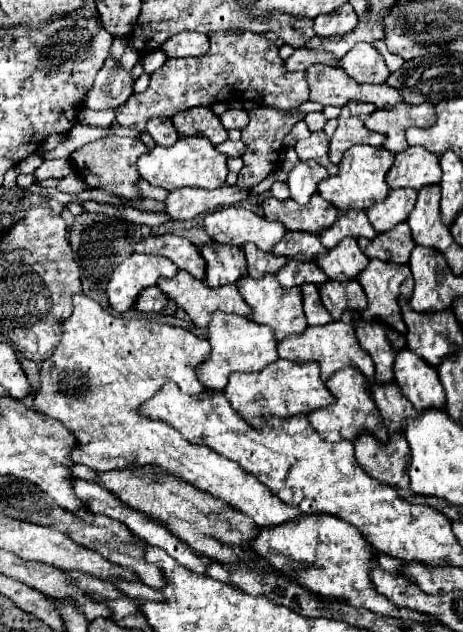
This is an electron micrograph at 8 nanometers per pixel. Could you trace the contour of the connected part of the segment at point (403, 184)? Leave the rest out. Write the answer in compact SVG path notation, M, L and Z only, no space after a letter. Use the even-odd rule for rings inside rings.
M411 146L405 152L395 154L393 168L387 174L389 188L413 188L421 190L421 186L439 184L441 166L439 158L421 146Z

